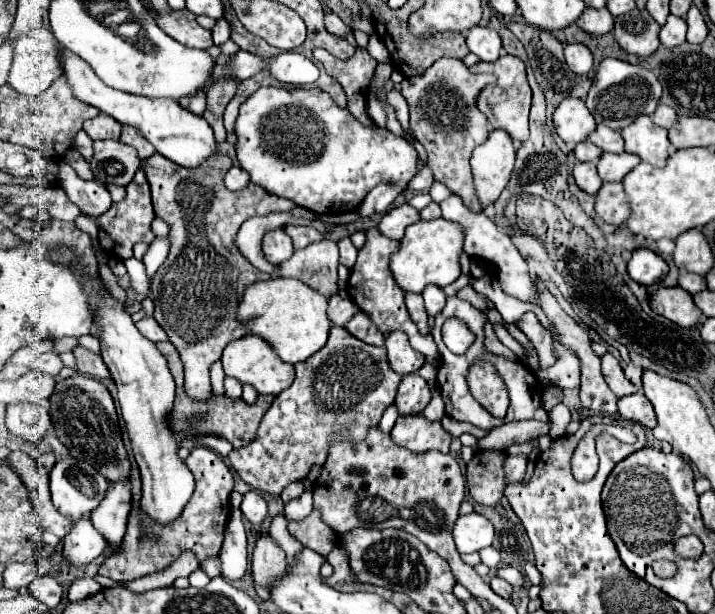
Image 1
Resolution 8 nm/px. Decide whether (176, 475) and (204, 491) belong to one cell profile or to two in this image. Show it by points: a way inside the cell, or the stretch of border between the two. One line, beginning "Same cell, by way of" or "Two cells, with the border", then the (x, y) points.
Two cells, with the border (176, 521), (187, 507), (187, 502), (191, 499), (195, 489), (193, 473), (185, 464), (185, 461)

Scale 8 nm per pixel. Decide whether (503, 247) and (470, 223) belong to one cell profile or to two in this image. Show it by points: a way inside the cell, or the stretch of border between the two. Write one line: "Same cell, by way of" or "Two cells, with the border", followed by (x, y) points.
Same cell, by way of (484, 240)

